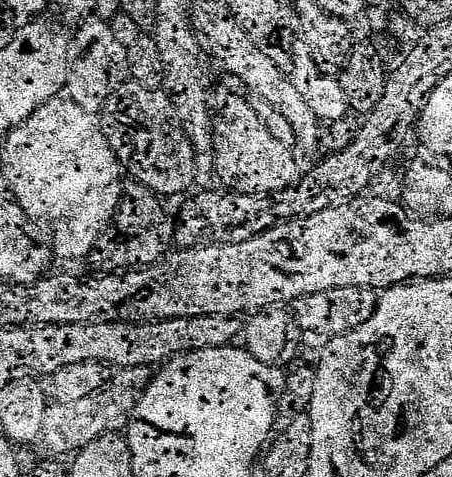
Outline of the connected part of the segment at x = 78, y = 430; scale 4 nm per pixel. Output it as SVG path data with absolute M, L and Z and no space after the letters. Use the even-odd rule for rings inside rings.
M146 367L131 370L116 370L103 388L97 389L89 397L82 398L73 404L59 404L52 402L47 409L45 425L41 436L42 446L47 446L55 455L74 456L83 451L93 441L103 435L123 433L127 430L127 423L135 411L137 393L141 393L141 385L147 385L153 378L152 372Z

